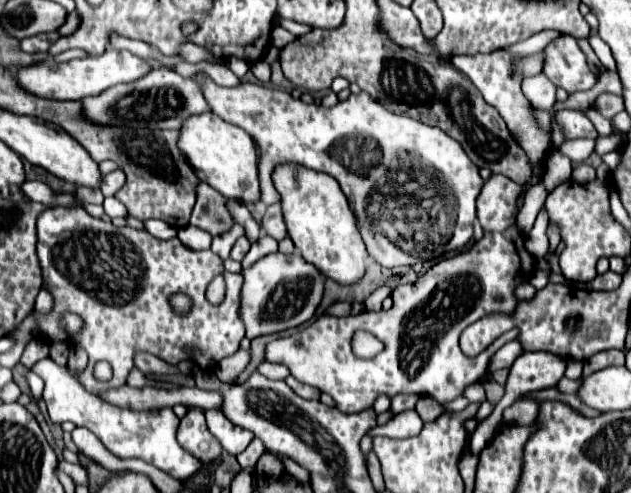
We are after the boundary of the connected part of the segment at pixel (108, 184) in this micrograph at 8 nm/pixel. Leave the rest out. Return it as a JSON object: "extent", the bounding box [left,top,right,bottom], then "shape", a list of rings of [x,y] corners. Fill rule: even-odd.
{"extent":[102,169,126,197],"shape":[[[120,169],[108,173],[108,175],[102,179],[102,193],[104,193],[104,197],[114,195],[114,193],[124,185],[124,181],[126,181],[126,177],[124,177],[124,173],[122,173]]]}

